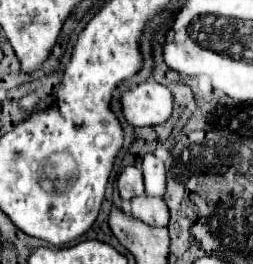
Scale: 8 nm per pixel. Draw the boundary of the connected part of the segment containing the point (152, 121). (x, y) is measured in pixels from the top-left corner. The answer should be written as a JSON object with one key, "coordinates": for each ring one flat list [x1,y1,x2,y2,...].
{"coordinates":[[146,80,120,94,122,114,132,126,158,126,172,114,172,94,166,86]]}

